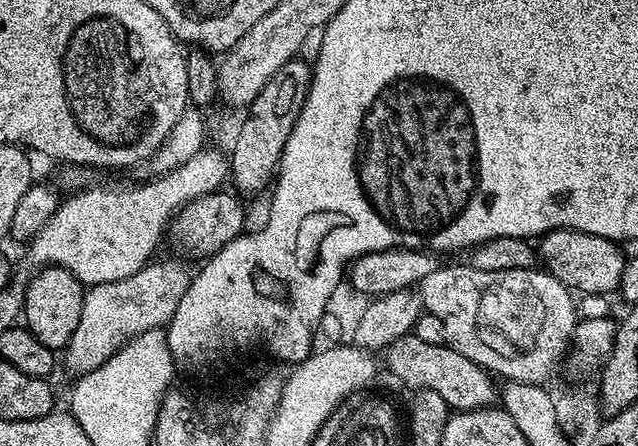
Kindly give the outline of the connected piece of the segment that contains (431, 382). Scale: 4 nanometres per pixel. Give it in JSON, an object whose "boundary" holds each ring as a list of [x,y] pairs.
{"boundary":[[[408,335],[387,346],[385,356],[388,371],[401,384],[408,385],[411,391],[437,391],[437,395],[445,399],[448,410],[486,409],[496,404],[497,385],[494,385],[496,382],[492,374],[473,363],[473,359],[465,359],[465,355],[461,355],[448,344],[425,343],[414,335]]]}

